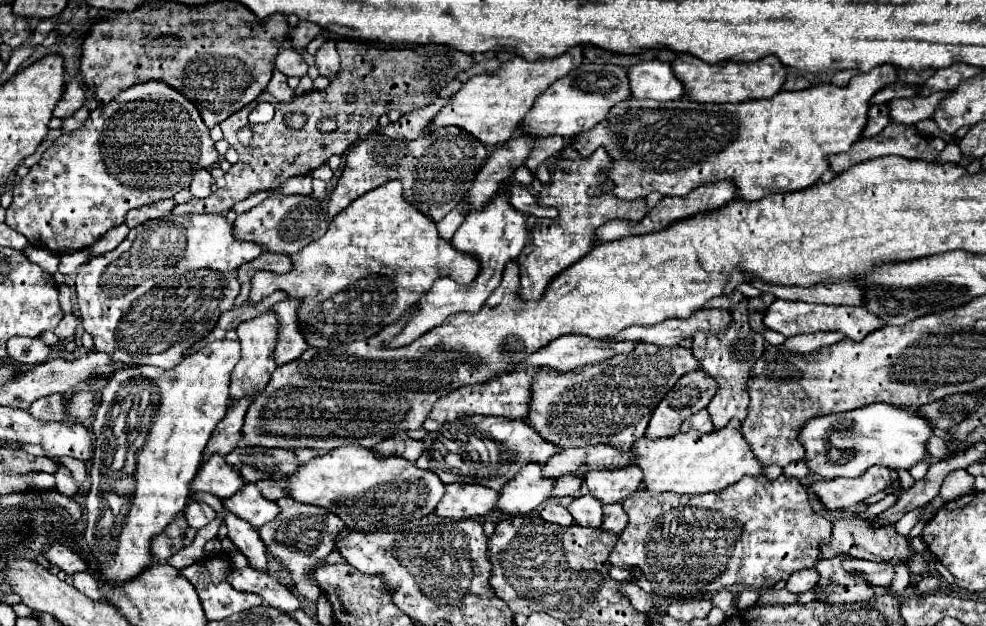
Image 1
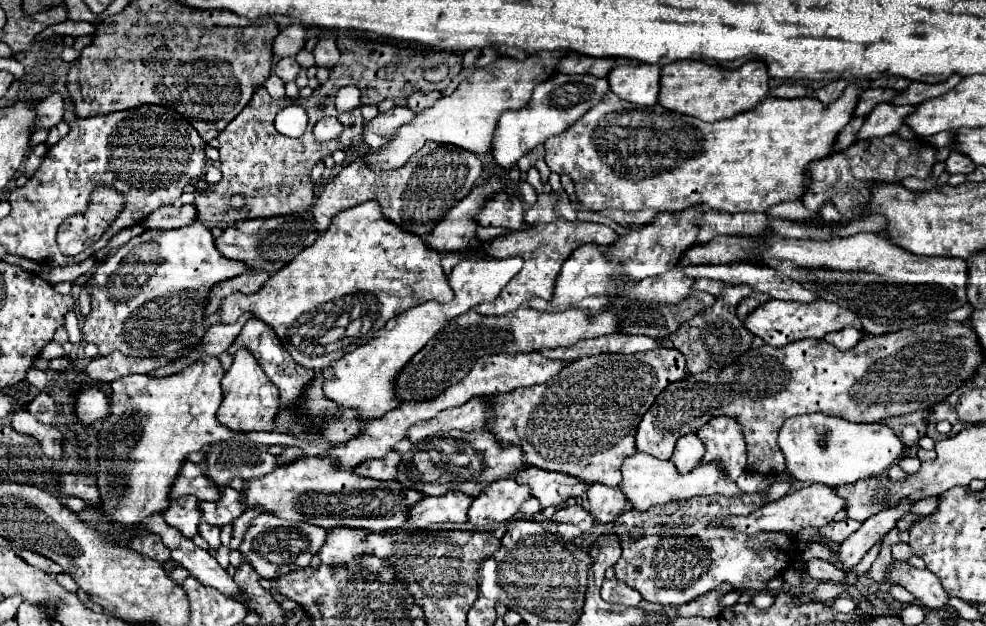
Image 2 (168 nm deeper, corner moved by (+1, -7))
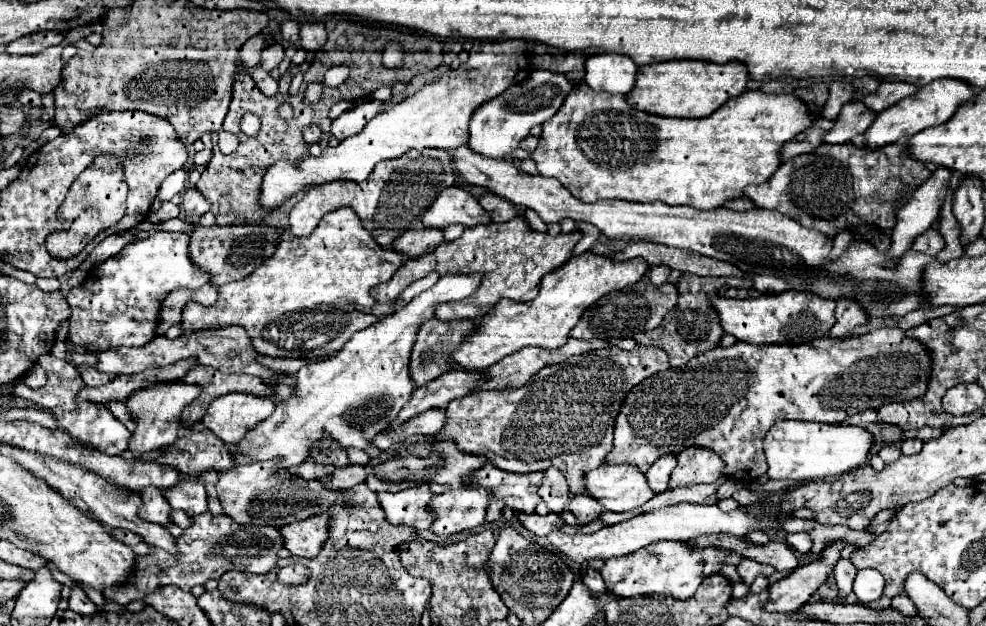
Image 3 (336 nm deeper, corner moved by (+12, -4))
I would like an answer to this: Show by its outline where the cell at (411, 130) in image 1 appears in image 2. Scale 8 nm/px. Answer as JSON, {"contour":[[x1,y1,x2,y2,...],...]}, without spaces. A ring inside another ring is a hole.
{"contour":[[394,106,392,110,388,110,384,114,380,112,376,118,364,120,362,142,376,150,382,144,386,144,402,124,410,122,412,118,414,118,414,112,406,106]]}

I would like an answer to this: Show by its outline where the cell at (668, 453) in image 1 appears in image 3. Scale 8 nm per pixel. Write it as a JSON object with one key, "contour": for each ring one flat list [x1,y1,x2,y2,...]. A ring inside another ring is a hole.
{"contour":[[603,465,601,469,593,469,585,479,587,493,597,497,607,511,631,511,645,505,657,493,649,489,647,475,637,465]]}

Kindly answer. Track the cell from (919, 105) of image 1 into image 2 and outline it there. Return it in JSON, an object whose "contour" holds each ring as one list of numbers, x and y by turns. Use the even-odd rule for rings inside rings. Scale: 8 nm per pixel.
{"contour":[[878,104,870,110,866,116,860,134,856,134,856,140,868,140,868,138,882,138,894,134,902,124,904,118,912,112,912,106,894,106,894,104]]}

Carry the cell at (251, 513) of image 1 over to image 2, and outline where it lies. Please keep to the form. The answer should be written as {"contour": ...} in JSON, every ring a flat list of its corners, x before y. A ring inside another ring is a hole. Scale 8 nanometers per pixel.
{"contour":[[226,486,220,494,220,500,200,502,202,518,212,526,226,526,226,524,234,522,246,510,246,506,238,500,240,496,242,496,242,492]]}

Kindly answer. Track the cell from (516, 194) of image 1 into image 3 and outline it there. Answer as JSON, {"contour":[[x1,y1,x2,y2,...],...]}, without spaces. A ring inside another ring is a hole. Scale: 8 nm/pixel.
{"contour":[[453,185,441,191,435,203,427,209,423,217,423,225,425,227,449,227,453,223,475,227,481,223,491,225,493,221,489,213,479,205,479,199,473,193]]}

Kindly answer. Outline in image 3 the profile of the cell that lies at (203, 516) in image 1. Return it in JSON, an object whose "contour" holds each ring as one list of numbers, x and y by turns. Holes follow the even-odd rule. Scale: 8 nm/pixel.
{"contour":[[145,489,145,493,141,493,143,499,143,507,141,507,141,517,145,517,145,521,149,523,157,523,157,525,171,525,171,505,165,499,161,489]]}

